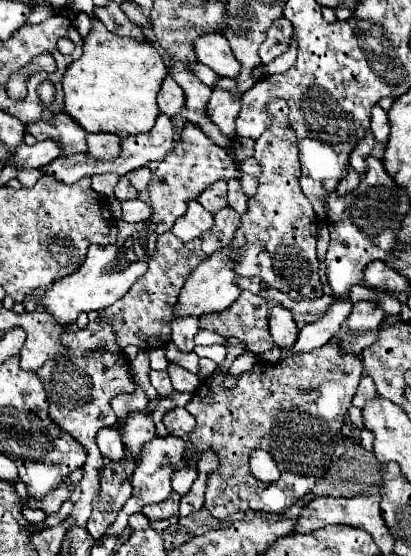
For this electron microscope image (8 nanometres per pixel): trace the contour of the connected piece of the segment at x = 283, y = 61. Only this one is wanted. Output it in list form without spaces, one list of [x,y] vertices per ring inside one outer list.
[[[293,39],[293,43],[291,43],[291,47],[289,47],[289,51],[287,53],[283,53],[283,55],[279,55],[277,59],[273,59],[271,63],[267,63],[267,65],[263,65],[263,73],[265,75],[273,75],[273,73],[285,73],[293,63],[295,63],[295,39]]]

